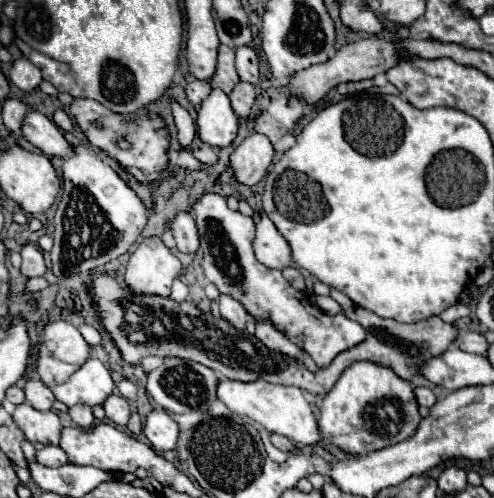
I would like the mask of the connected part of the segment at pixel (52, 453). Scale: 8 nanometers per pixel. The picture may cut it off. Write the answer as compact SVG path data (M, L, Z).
M44 445L42 449L36 451L36 461L46 467L60 467L60 465L68 463L68 455L66 455L66 451L62 451L62 447Z

